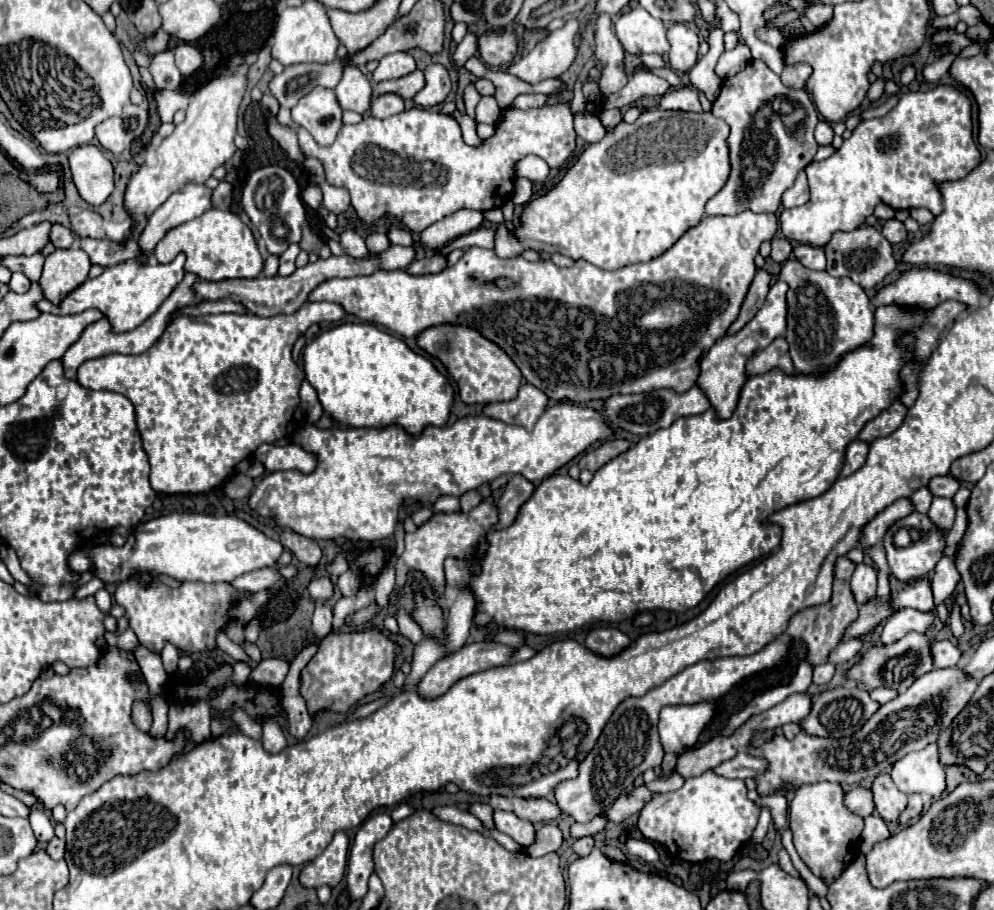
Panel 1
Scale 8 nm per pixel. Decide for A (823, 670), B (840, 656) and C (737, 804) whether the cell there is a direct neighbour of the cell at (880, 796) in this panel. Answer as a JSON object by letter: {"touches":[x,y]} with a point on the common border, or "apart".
{"A":"apart","B":"apart","C":"apart"}

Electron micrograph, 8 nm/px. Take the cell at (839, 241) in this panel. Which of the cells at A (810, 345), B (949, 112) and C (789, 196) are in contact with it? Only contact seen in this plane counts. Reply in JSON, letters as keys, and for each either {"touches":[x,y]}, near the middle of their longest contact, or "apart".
{"A":{"touches":[847,277]},"B":{"touches":[841,231]},"C":"apart"}

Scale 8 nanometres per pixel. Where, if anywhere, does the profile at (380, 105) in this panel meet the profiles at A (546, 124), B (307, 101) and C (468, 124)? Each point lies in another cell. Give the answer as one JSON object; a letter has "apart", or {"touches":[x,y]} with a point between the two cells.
{"A":{"touches":[385,117]},"B":"apart","C":"apart"}

